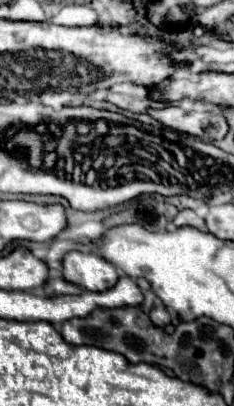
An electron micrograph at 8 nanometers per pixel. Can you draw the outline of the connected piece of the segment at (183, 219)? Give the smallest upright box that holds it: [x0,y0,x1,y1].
[174,209,206,231]

